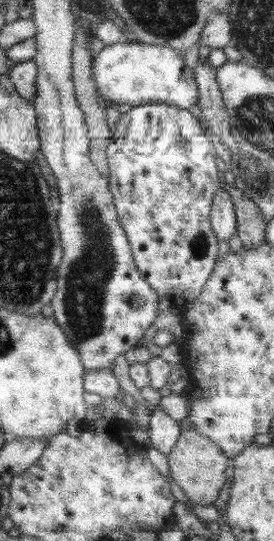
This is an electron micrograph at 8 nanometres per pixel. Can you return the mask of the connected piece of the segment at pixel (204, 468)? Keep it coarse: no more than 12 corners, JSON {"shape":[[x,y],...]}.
{"shape":[[183,431],[167,457],[195,504],[219,500],[229,457],[209,436]]}

